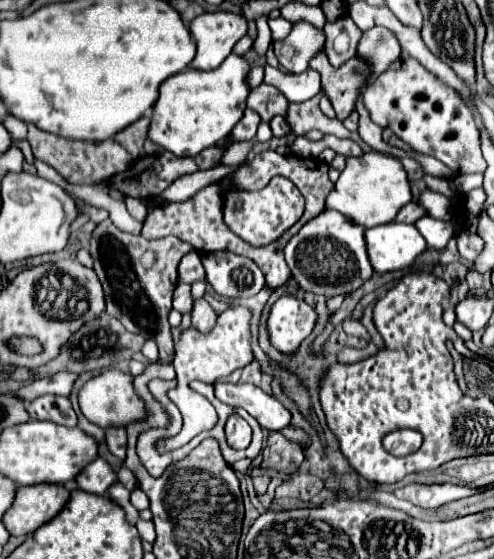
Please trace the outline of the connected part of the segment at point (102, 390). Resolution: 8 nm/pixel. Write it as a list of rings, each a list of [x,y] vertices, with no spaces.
[[[117,369],[103,371],[103,373],[95,375],[93,379],[89,379],[83,385],[83,389],[79,391],[79,407],[91,423],[95,423],[103,429],[107,429],[107,427],[127,427],[127,425],[147,417],[145,401],[133,389],[133,375],[117,371]]]

